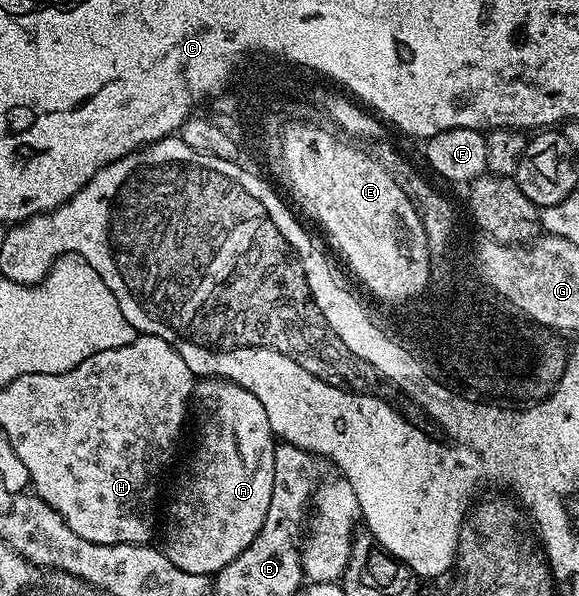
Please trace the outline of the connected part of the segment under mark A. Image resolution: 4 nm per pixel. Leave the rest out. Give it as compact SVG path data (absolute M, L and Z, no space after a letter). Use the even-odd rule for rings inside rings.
M223 378L197 379L194 384L190 408L194 413L194 420L196 416L196 449L193 450L192 457L189 458L188 465L185 466L184 473L180 476L176 497L168 504L168 521L165 524L163 521L162 524L162 532L164 528L162 550L170 558L170 562L174 562L174 566L178 566L178 570L211 577L213 574L221 572L230 562L234 562L234 558L238 558L238 554L242 554L242 550L246 550L246 546L250 546L250 542L254 542L258 530L262 530L262 526L266 522L266 510L270 510L270 494L274 494L274 454L278 437L272 431L270 418L266 418L266 410L262 407L262 402L258 402L258 398L254 394L250 394L250 390L238 386L233 380Z

